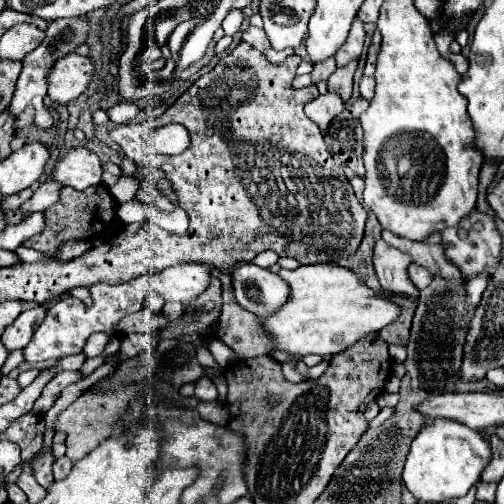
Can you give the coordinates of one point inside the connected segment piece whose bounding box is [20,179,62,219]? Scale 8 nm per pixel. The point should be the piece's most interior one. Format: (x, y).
(47, 193)

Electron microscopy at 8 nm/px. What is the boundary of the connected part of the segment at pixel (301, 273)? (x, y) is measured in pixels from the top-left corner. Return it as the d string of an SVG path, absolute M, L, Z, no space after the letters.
M336 263L300 265L294 271L280 269L278 273L290 283L290 301L272 317L262 319L266 331L276 341L276 349L294 355L336 355L352 347L362 337L378 333L382 327L394 323L400 315L400 305L390 301L388 291L374 291L364 285L356 273Z

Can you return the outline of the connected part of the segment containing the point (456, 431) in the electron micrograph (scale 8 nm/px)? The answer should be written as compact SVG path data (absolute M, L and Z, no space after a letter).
M436 419L434 425L420 429L410 445L402 481L414 499L424 503L442 503L444 499L462 497L472 485L480 481L480 473L492 457L490 445L482 439L480 431L470 429L458 421Z

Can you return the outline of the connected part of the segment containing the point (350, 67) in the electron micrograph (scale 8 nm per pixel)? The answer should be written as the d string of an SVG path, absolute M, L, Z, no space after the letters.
M356 61L348 63L344 69L338 69L332 79L328 79L328 89L342 95L342 101L348 101L350 95L352 95L352 77L354 77L354 71L356 71Z

